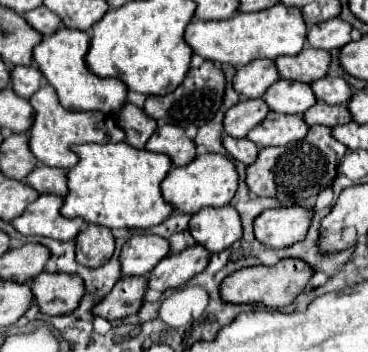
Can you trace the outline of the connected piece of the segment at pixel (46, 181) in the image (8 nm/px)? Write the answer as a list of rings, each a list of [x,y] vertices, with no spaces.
[[[37,165],[25,179],[25,183],[37,193],[53,193],[53,195],[63,195],[67,193],[67,173],[65,169],[55,169],[47,165]]]

